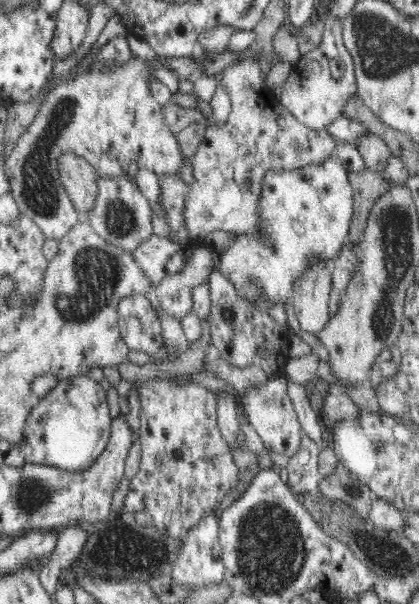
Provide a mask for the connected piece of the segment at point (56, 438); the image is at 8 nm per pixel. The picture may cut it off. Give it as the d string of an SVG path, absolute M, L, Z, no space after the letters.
M85 374L59 379L56 391L41 398L28 414L21 451L29 464L81 472L89 469L107 447L111 421L107 395L100 383Z

